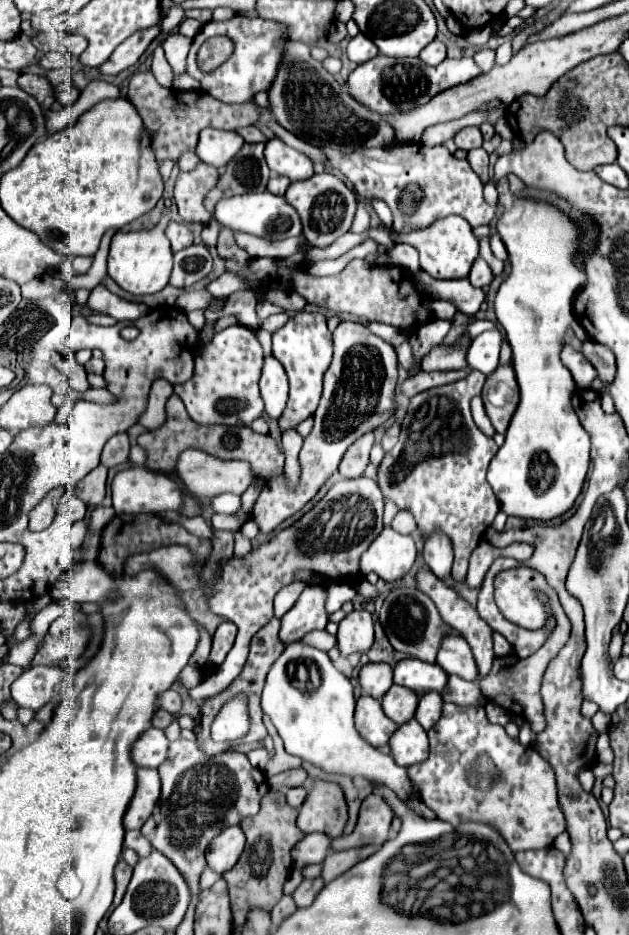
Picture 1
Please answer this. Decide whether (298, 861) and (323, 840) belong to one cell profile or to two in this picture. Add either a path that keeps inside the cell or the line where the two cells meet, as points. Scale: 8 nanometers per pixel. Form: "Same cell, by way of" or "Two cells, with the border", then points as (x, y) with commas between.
Same cell, by way of (307, 845)

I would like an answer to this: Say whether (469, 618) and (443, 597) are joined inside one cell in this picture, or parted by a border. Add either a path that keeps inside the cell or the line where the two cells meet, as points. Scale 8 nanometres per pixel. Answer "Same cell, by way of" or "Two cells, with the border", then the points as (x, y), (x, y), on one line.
Same cell, by way of (449, 616)

